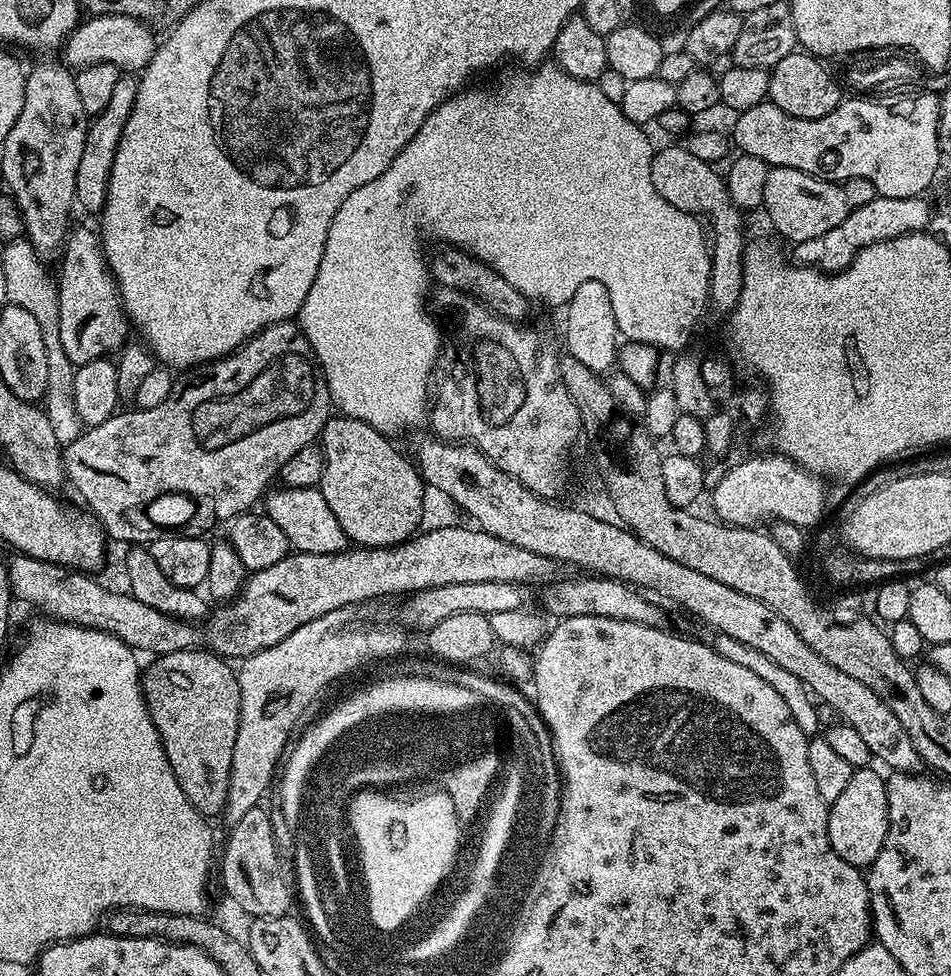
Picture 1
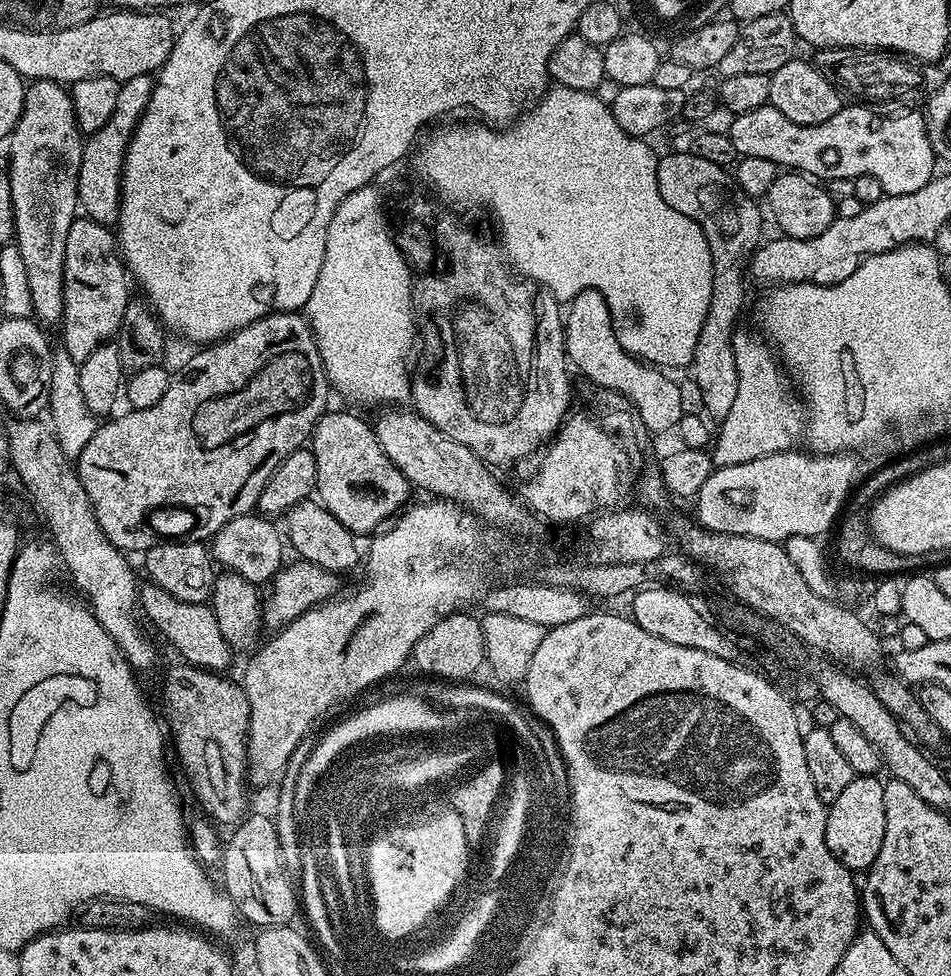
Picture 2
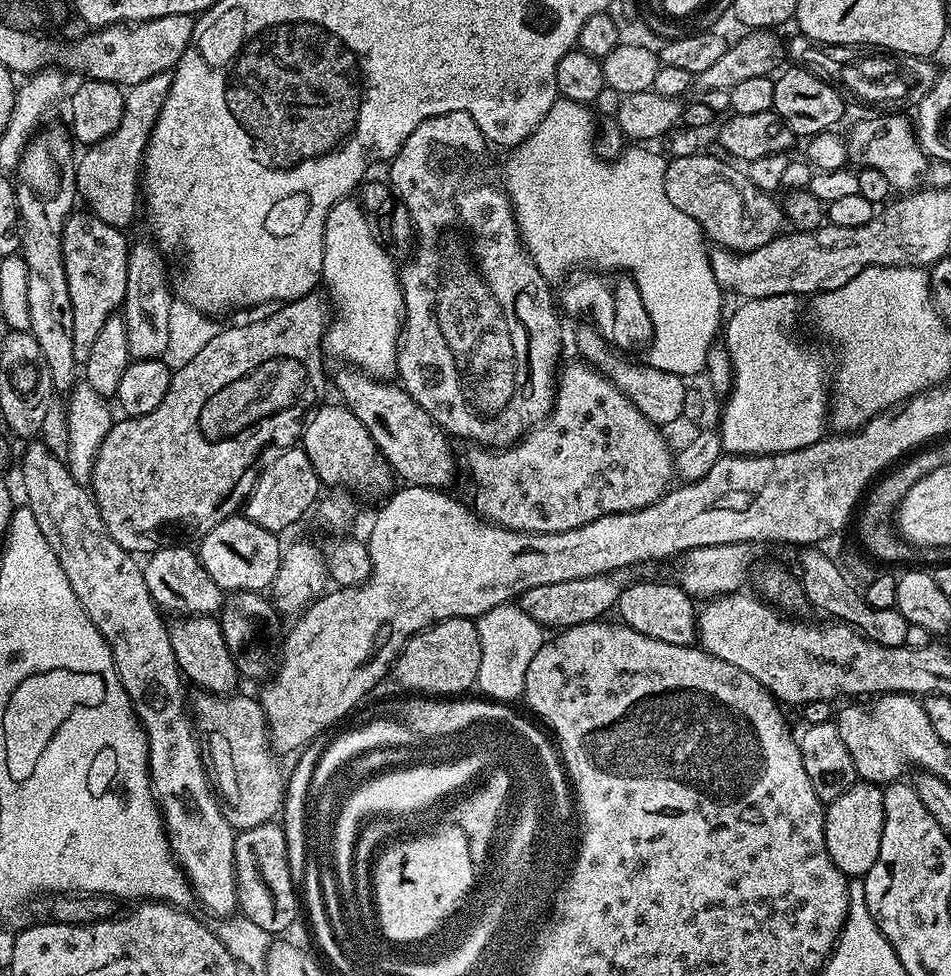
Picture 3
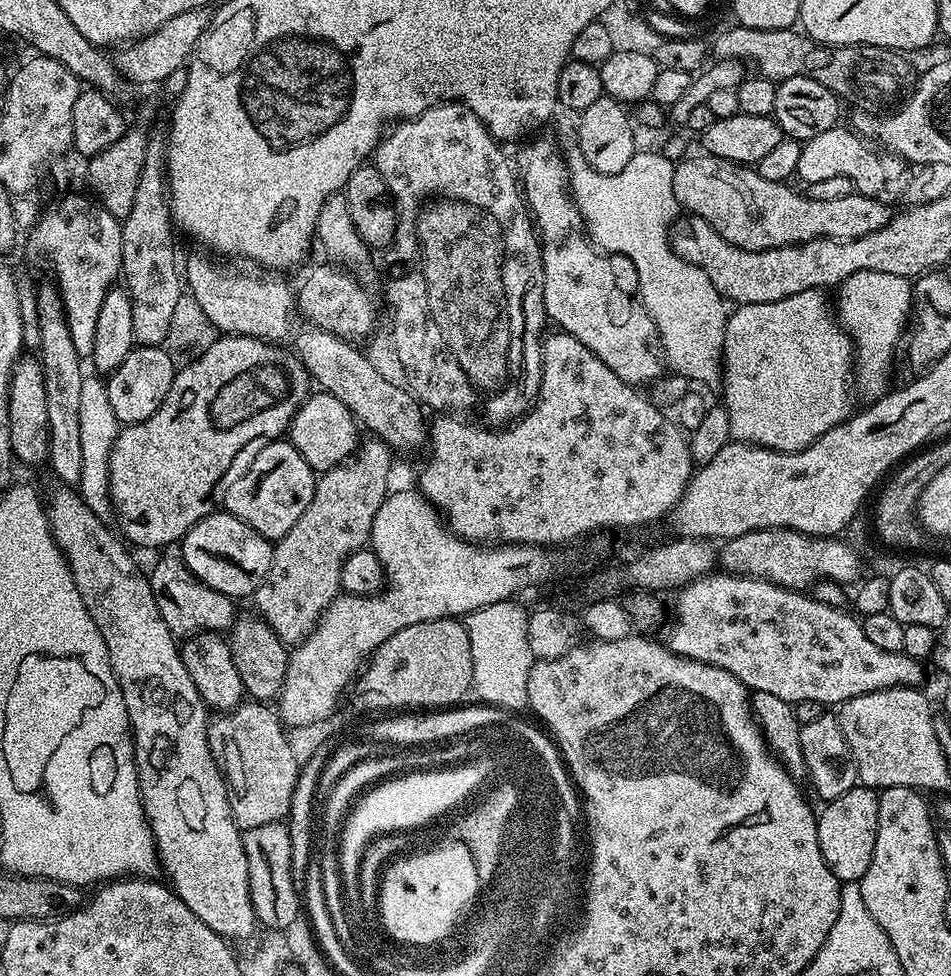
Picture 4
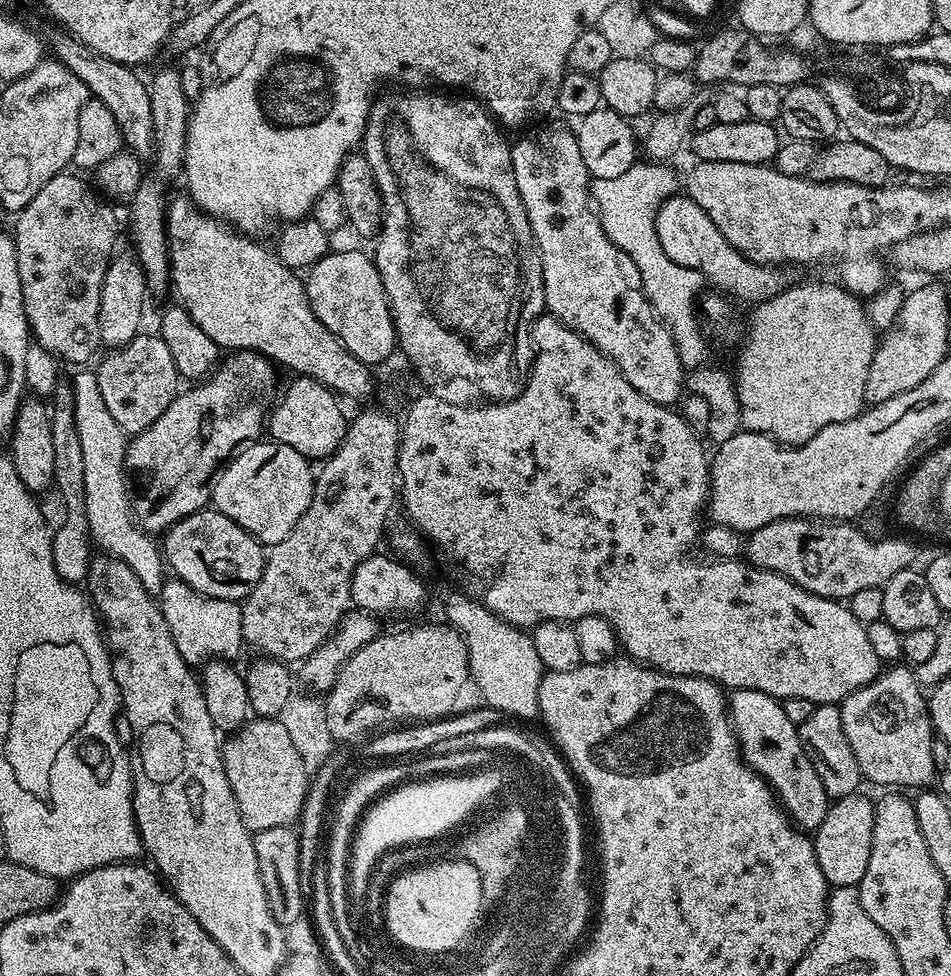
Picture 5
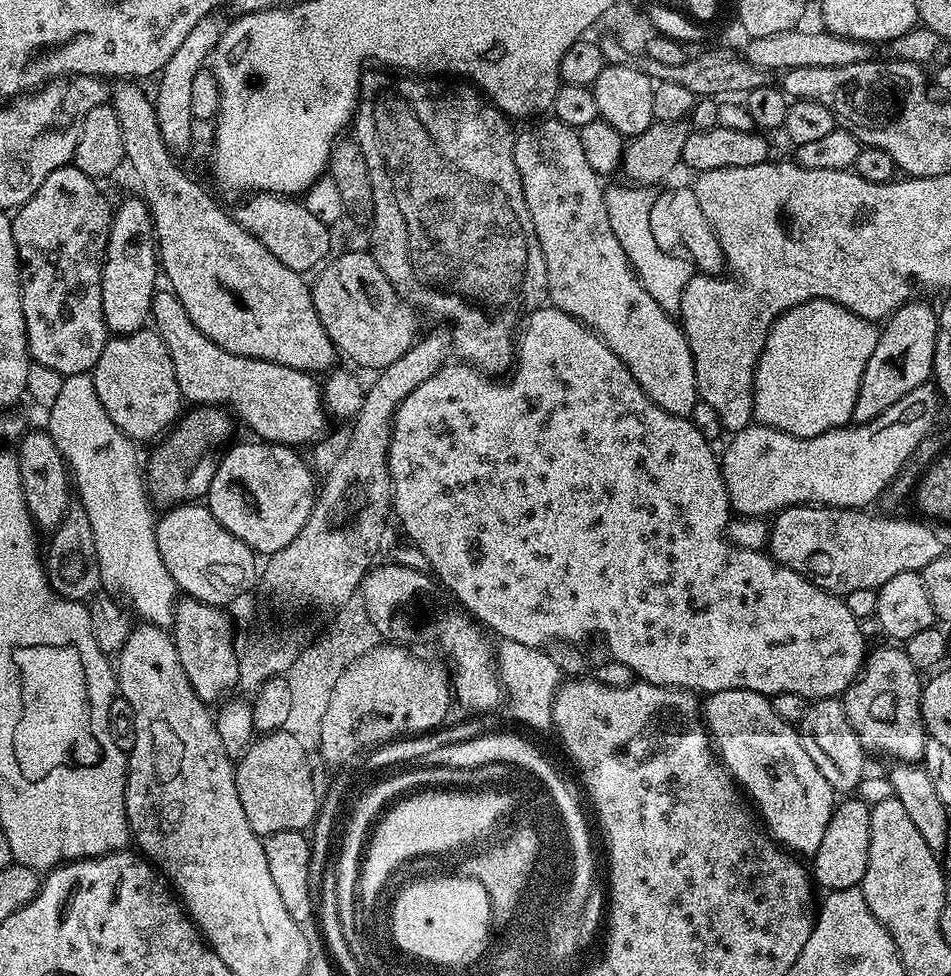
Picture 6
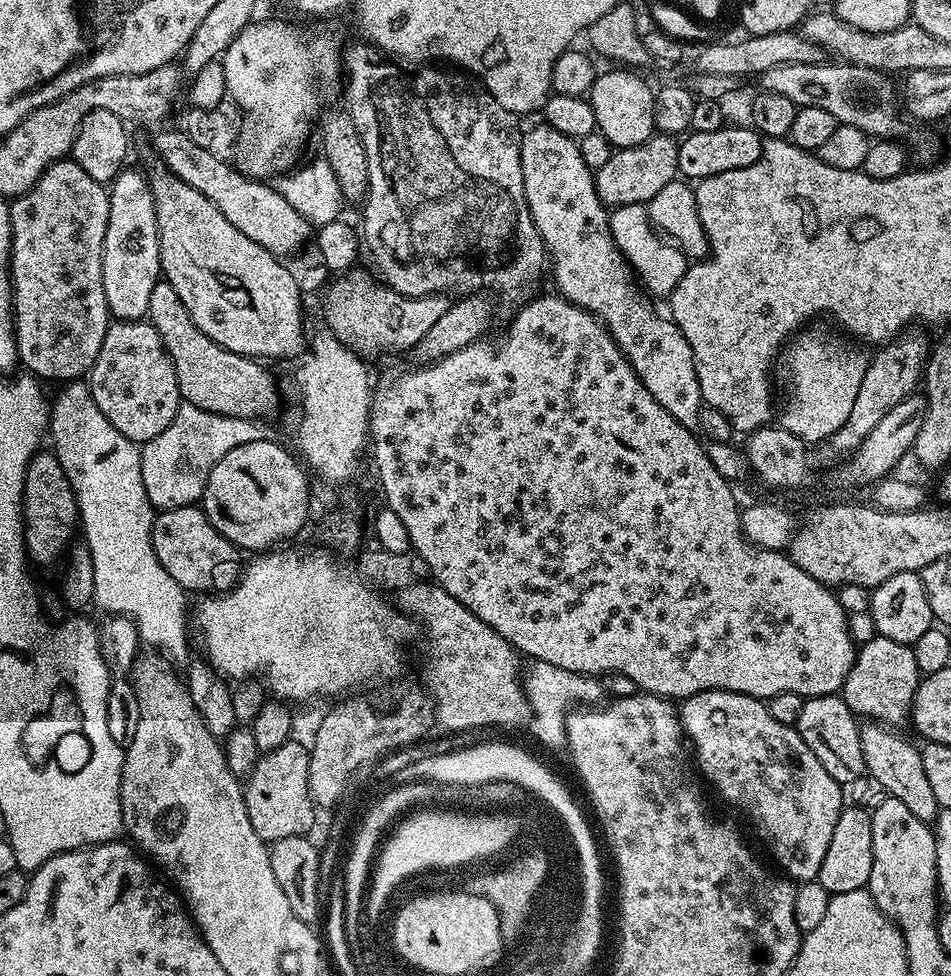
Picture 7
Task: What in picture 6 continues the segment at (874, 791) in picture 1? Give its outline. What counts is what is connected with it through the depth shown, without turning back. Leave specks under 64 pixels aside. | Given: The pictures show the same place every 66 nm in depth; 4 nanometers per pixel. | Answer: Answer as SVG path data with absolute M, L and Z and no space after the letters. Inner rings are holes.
M844 798L835 805L832 817L826 826L826 834L822 834L822 843L810 858L810 875L817 885L824 890L846 890L858 888L864 880L866 866L870 858L870 814L869 801Z

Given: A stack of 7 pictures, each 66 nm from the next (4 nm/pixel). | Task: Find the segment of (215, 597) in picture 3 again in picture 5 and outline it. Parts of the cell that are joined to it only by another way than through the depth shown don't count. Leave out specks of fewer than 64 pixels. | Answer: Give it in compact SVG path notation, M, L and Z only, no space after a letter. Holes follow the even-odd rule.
M168 578L159 589L158 603L174 646L178 646L178 654L182 654L189 666L200 666L213 658L231 657L231 652L241 646L241 605L237 601L207 596L189 584Z

